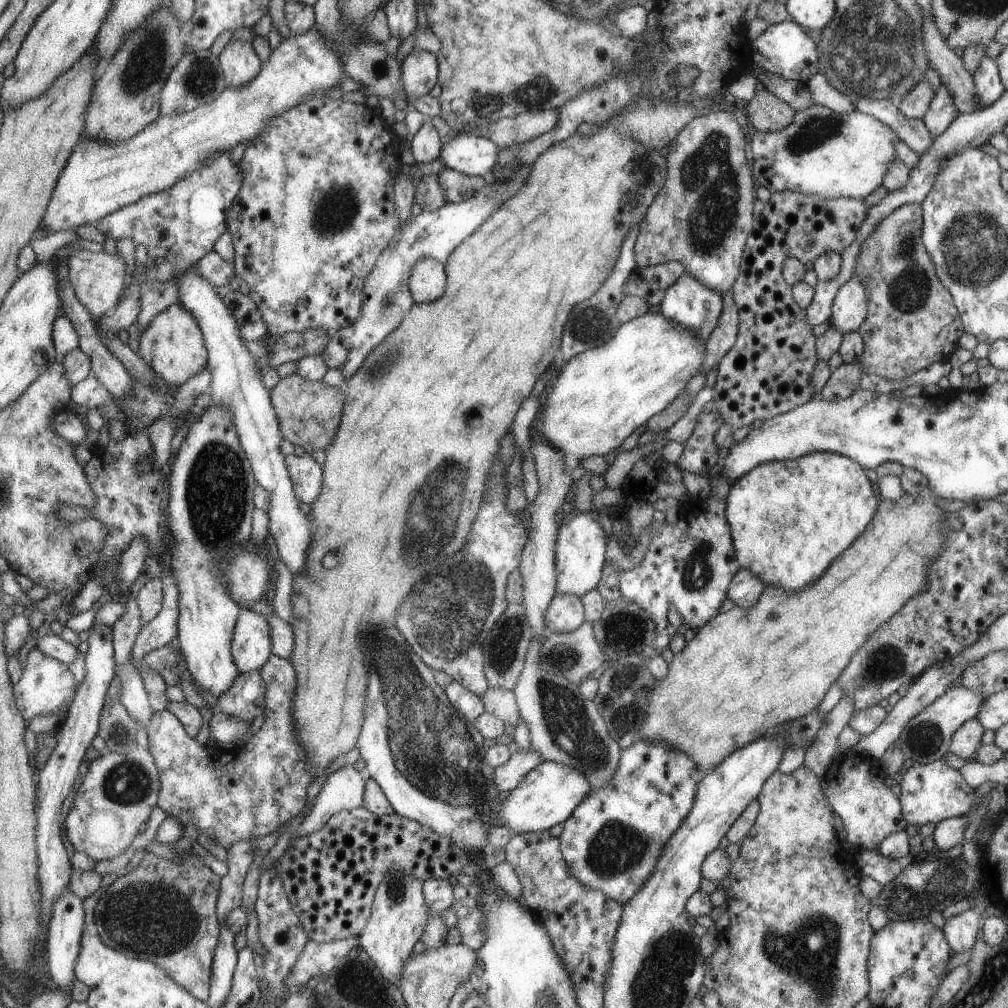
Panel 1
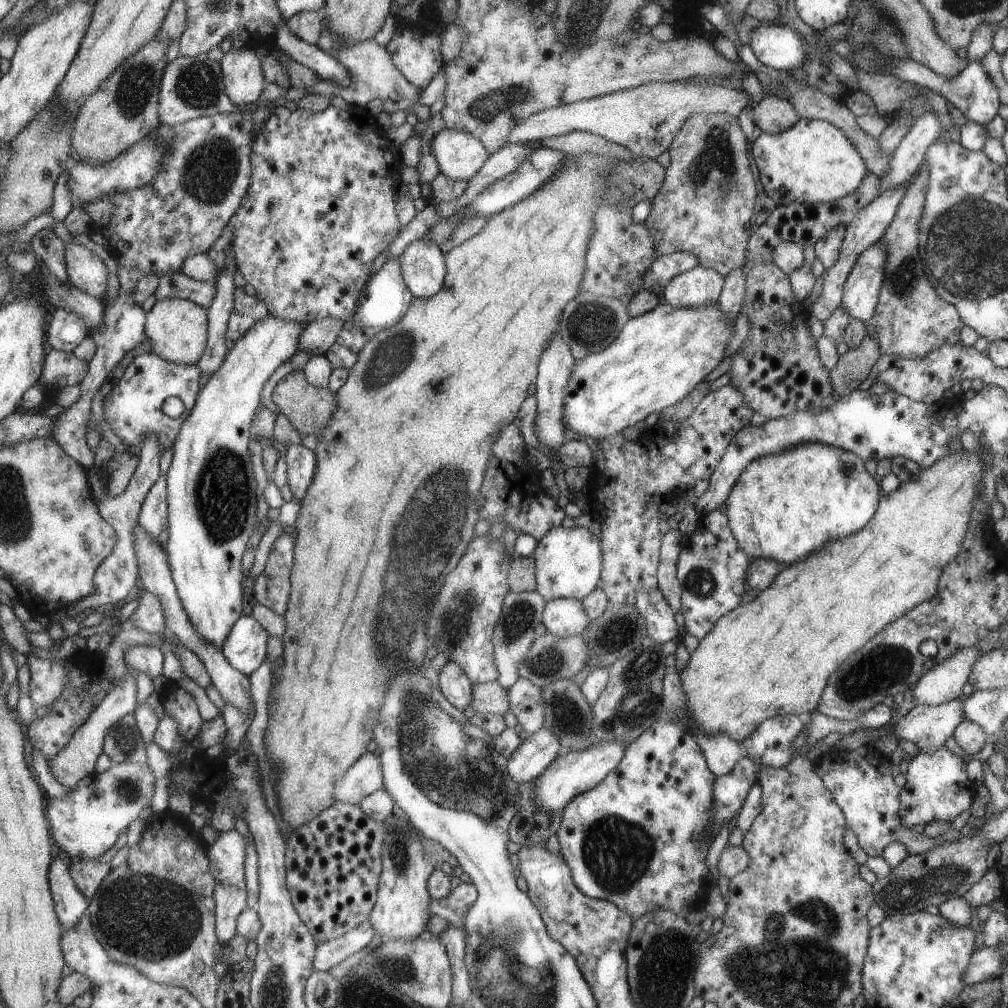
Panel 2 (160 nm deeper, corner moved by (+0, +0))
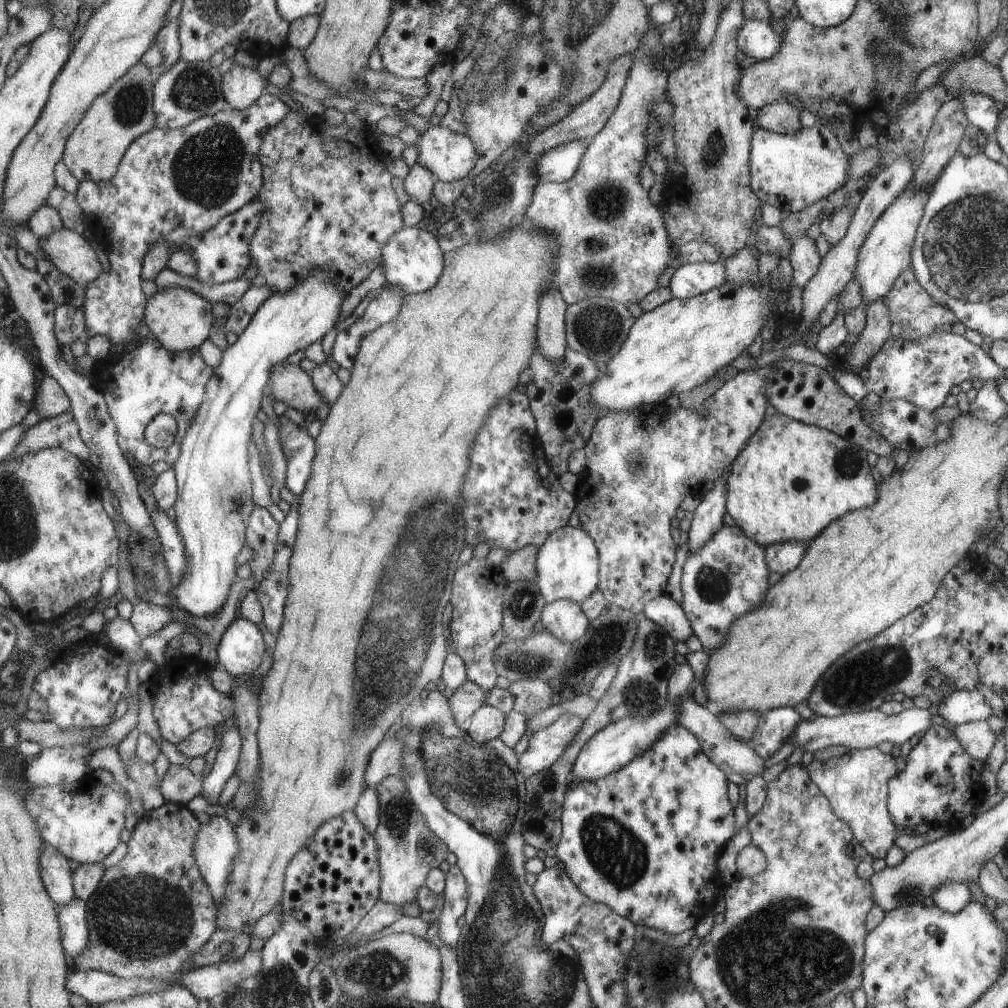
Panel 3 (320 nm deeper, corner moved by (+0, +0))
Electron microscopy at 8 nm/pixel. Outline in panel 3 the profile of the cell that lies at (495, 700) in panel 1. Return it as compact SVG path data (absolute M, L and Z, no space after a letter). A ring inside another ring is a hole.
M467 680L449 694L449 704L454 712L453 722L459 728L467 728L473 713L486 704L488 692L481 685Z

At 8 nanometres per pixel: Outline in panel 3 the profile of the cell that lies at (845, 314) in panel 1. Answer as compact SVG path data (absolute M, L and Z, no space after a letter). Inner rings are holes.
M911 180L907 182L906 187L872 224L865 240L861 243L851 279L855 279L860 286L864 306L875 299L883 298L896 282L897 275L911 266L912 243L915 242L916 228L919 226L925 203L928 202L930 188L931 186L918 191Z

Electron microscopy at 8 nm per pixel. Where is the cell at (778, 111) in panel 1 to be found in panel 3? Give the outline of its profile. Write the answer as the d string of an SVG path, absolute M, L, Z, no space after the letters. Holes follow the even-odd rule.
M787 100L767 103L754 115L758 127L774 133L791 134L802 127L798 110Z

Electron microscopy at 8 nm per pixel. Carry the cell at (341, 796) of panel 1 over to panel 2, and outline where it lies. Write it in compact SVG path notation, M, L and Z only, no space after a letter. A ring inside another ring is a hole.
M377 750L367 751L337 782L334 796L337 801L359 805L372 792L383 789L384 784L381 757Z

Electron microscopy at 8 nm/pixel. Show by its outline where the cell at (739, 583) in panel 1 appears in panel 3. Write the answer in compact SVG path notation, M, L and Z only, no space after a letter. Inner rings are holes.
M785 541L764 547L764 560L767 562L768 572L779 572L782 575L795 568L803 558L803 548L806 548L809 542L811 541Z

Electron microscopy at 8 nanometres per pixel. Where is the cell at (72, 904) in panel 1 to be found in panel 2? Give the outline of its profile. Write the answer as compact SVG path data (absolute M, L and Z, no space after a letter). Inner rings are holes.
M57 852L49 871L52 895L64 932L79 923L81 915L89 908L89 899L79 890L70 868L69 858Z

